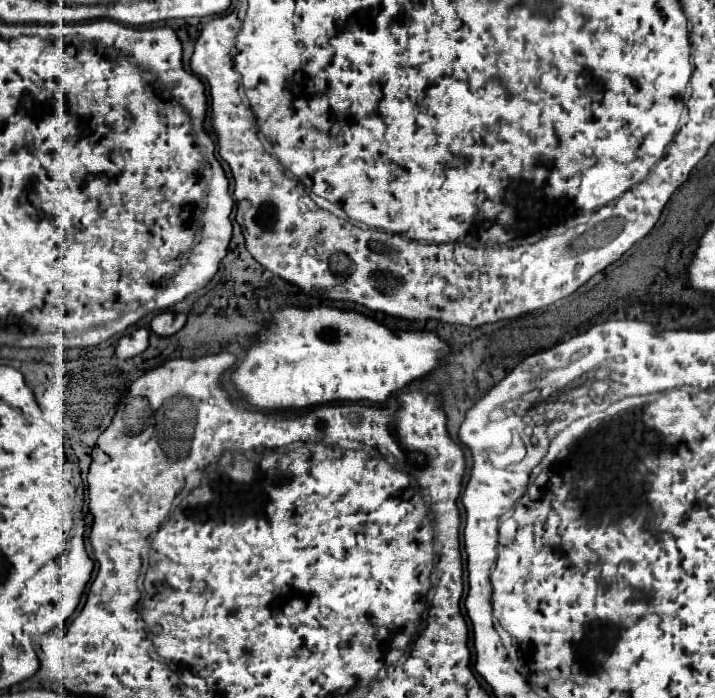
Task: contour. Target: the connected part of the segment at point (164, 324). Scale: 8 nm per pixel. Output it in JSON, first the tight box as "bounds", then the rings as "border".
{"bounds":[150,311,186,337],"border":[[[162,311],[158,313],[152,323],[150,323],[150,329],[160,335],[160,337],[170,337],[174,333],[178,333],[186,323],[186,315],[182,313],[172,313],[172,311]]]}

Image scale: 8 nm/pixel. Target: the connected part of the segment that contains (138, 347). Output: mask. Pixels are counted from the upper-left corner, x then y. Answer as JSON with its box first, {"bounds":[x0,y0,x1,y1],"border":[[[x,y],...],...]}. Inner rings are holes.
{"bounds":[114,329,150,359],"border":[[[136,329],[130,335],[124,335],[116,345],[116,351],[114,351],[116,357],[118,359],[132,359],[132,357],[140,355],[148,347],[148,337],[150,337],[148,329]]]}

